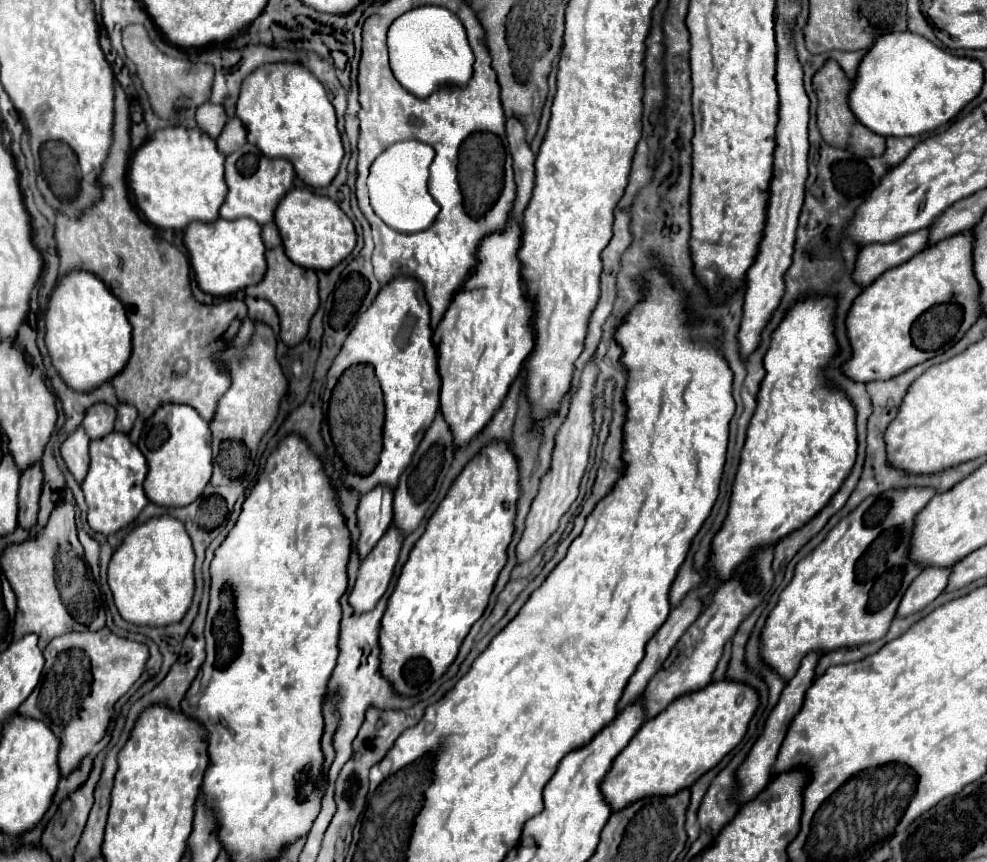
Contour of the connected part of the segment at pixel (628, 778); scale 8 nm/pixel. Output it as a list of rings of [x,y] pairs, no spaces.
[[[722,680],[716,684],[708,684],[700,692],[692,692],[692,696],[682,696],[680,700],[676,700],[676,704],[672,704],[672,708],[668,708],[668,712],[660,712],[656,720],[642,724],[636,736],[630,740],[628,748],[624,748],[620,756],[616,756],[612,768],[608,770],[608,776],[604,776],[602,780],[602,792],[612,812],[626,808],[640,796],[672,796],[680,792],[680,788],[690,788],[704,772],[716,766],[742,740],[756,708],[758,694],[754,688]]]

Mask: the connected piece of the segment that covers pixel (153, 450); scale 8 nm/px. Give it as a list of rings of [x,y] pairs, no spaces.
[[[162,404],[144,424],[138,448],[146,456],[148,474],[144,492],[158,506],[188,506],[202,496],[212,476],[212,450],[208,422],[188,404]]]

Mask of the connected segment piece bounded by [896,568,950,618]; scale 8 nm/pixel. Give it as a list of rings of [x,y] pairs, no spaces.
[[[926,568],[926,570],[922,570],[922,574],[910,584],[908,592],[900,600],[900,608],[896,612],[896,618],[916,614],[924,606],[928,606],[936,596],[942,594],[942,590],[948,584],[948,576],[950,576],[950,568]]]

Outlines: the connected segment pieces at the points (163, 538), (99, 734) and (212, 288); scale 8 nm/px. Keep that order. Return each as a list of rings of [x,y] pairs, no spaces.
[[[162,514],[132,528],[112,554],[108,584],[124,620],[146,626],[180,622],[194,594],[194,550],[184,524],[170,514]]]
[[[104,626],[96,632],[68,632],[66,636],[54,638],[44,648],[44,658],[42,680],[32,690],[32,696],[20,704],[18,712],[46,722],[60,738],[58,766],[66,776],[78,768],[92,746],[104,738],[114,702],[140,678],[148,660],[148,648],[146,644],[120,638]]]
[[[214,220],[192,222],[186,226],[184,244],[190,252],[190,264],[196,272],[200,288],[214,296],[232,296],[236,290],[258,284],[266,272],[264,242],[260,236],[260,224],[256,220]]]

